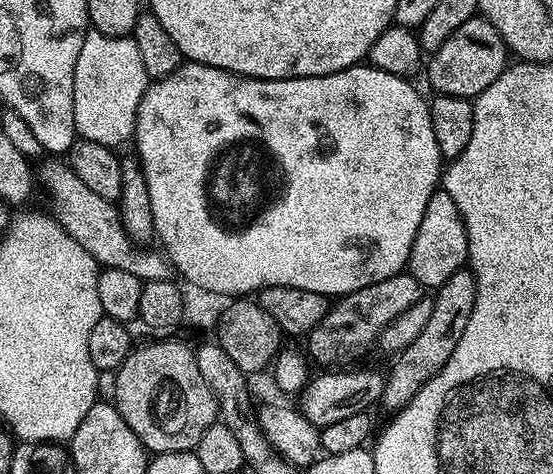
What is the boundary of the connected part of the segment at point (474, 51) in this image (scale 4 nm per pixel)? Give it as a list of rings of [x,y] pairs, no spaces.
[[[475,17],[464,21],[440,49],[436,49],[428,59],[424,67],[424,76],[430,82],[430,87],[438,95],[451,95],[471,101],[478,98],[492,81],[501,77],[502,72],[507,70],[508,52],[506,42],[496,33],[496,29],[484,18]]]

